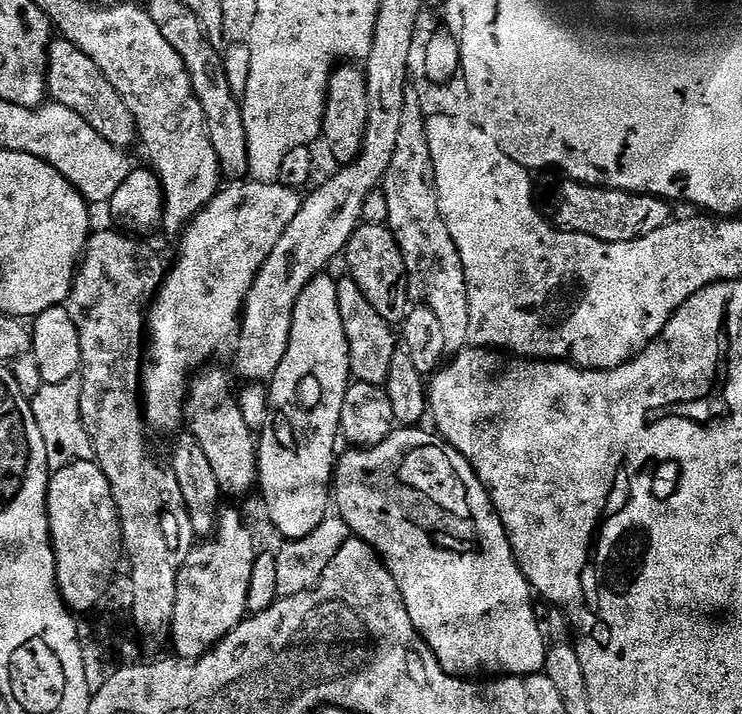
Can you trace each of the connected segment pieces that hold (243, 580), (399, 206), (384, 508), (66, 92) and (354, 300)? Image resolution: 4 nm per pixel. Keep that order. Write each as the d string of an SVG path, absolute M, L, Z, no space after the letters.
M188 556L178 570L170 631L172 648L184 662L195 662L215 648L245 619L251 570L257 556Z
M412 96L403 97L400 105L400 129L398 142L394 146L394 158L390 158L388 173L382 181L384 204L388 207L388 220L386 227L392 231L396 245L404 259L404 275L406 277L406 292L417 305L428 308L437 316L445 332L445 342L448 346L463 345L467 333L467 296L464 286L464 271L460 266L460 255L456 253L448 228L440 216L440 207L436 202L436 189L430 171L428 159L428 139L426 138L426 112L421 101Z
M401 427L393 431L380 445L363 450L348 450L344 457L339 457L335 465L334 473L334 508L338 516L344 520L351 535L357 540L363 540L377 556L384 562L384 567L394 578L394 582L400 591L400 600L404 604L406 614L410 622L416 627L416 633L421 641L434 654L434 658L442 666L442 670L448 676L461 678L499 678L502 676L535 676L544 671L544 657L546 655L546 643L540 637L540 624L536 621L536 612L532 609L534 592L522 570L516 565L516 559L512 556L512 548L508 545L508 535L504 533L504 524L497 516L492 500L488 497L483 484L475 474L460 476L456 469L457 461L439 443L431 444L428 436L422 430L423 427Z
M56 38L47 47L45 89L53 103L66 106L76 116L82 117L92 132L99 134L111 147L124 150L135 143L135 123L128 108L97 67L66 39Z
M351 278L341 279L336 285L339 317L348 340L348 364L355 381L381 387L387 378L393 354L398 350L398 340L391 325L366 300Z

